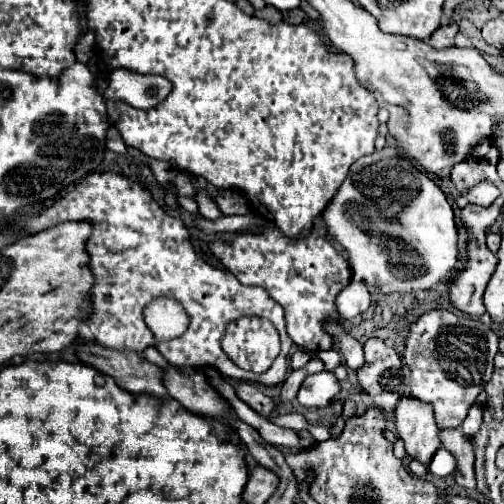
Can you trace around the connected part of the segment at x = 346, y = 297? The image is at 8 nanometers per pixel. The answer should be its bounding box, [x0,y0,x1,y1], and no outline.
[336,283,370,319]

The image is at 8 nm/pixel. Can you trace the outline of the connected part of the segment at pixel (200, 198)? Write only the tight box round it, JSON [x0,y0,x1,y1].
[196,191,222,219]

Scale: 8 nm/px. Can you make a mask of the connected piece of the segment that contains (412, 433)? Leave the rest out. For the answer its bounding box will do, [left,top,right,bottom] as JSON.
[394,395,440,465]

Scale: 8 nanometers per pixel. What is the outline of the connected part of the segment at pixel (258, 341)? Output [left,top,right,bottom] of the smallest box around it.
[222,317,280,373]

